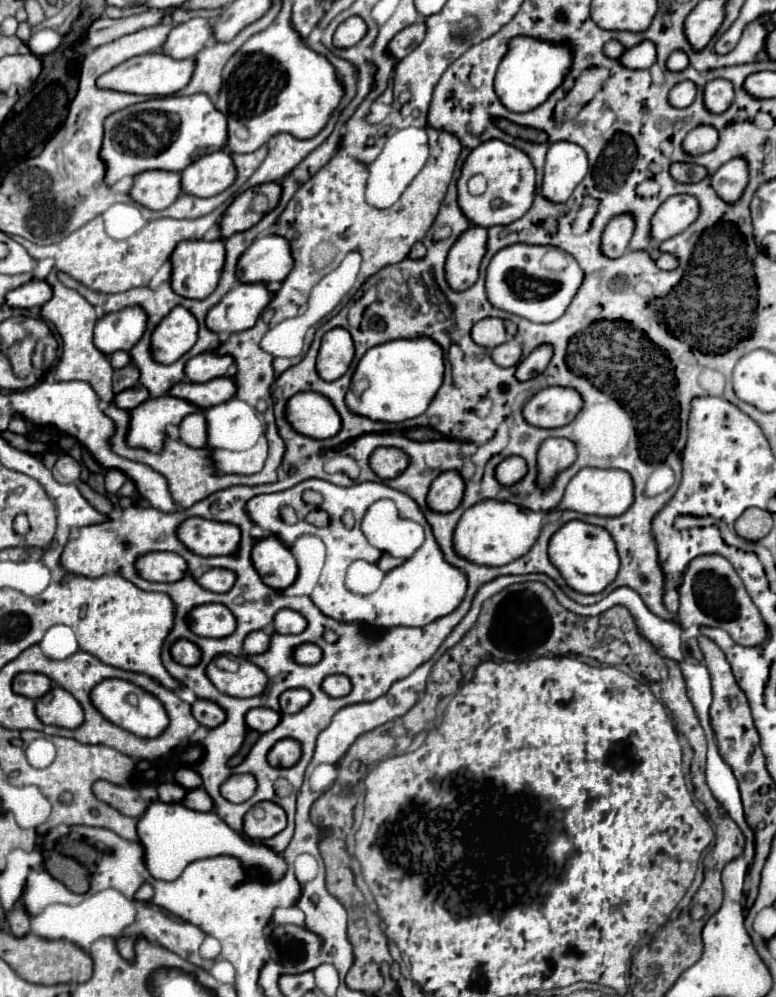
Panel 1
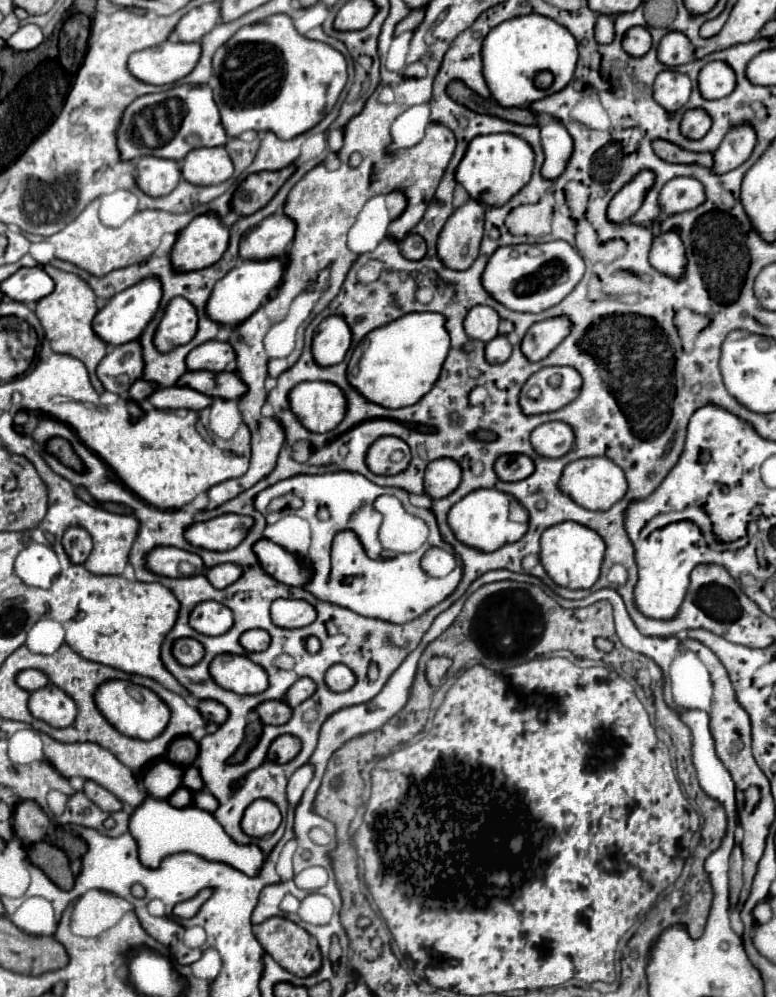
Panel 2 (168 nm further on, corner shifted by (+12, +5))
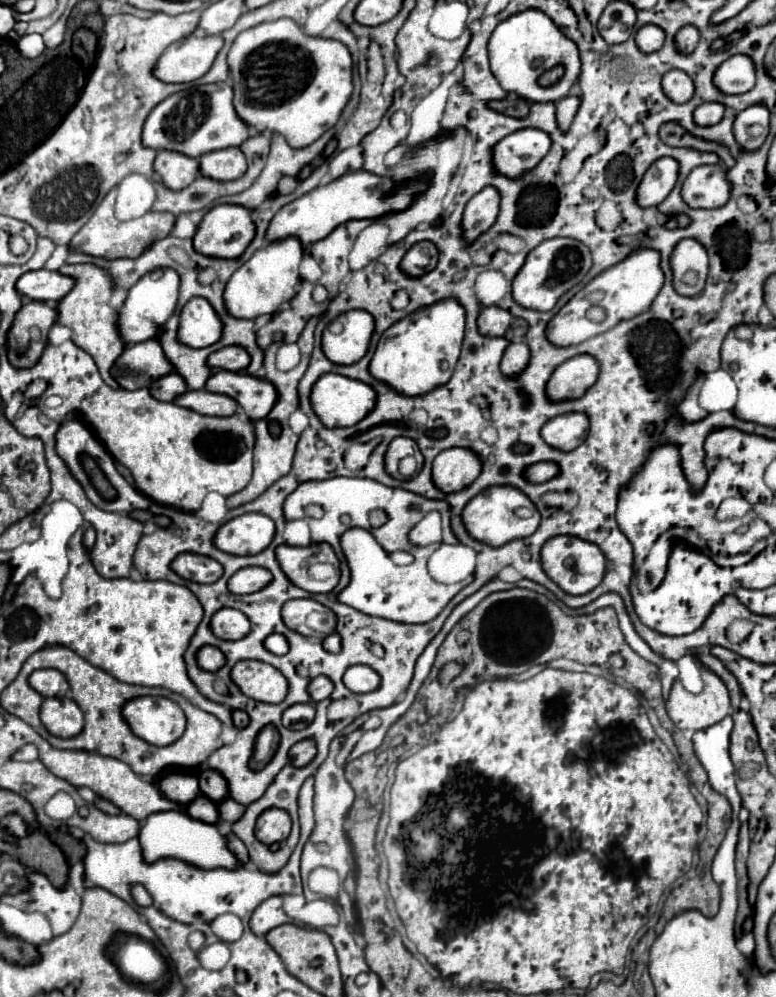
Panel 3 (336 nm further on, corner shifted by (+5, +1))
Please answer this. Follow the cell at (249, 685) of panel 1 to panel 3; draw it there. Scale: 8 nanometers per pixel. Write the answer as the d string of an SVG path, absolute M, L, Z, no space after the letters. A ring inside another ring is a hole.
M239 661L231 671L231 679L247 697L263 703L281 703L289 691L283 673L263 661Z

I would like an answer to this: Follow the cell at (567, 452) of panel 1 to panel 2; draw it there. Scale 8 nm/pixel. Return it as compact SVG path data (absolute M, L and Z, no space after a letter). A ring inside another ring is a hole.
M554 421L554 423L544 423L536 427L532 431L530 443L538 455L548 459L558 459L572 449L574 435L570 427L566 427L566 423Z

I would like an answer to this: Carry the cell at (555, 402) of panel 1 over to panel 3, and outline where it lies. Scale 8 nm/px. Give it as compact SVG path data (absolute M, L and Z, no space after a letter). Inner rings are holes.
M577 355L567 359L549 379L549 399L577 399L599 375L599 363L591 355Z

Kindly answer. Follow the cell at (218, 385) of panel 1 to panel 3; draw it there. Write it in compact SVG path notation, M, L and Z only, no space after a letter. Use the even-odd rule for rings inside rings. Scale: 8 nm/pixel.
M225 369L211 375L205 389L237 399L237 403L243 407L251 421L267 417L279 399L275 385L267 379L251 377L245 373L233 373Z

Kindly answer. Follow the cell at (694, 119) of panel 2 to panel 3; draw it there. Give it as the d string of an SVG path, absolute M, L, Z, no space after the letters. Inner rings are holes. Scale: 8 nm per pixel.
M707 101L695 109L693 117L695 117L697 125L713 125L723 119L723 113L725 113L725 105L715 103L715 101Z

